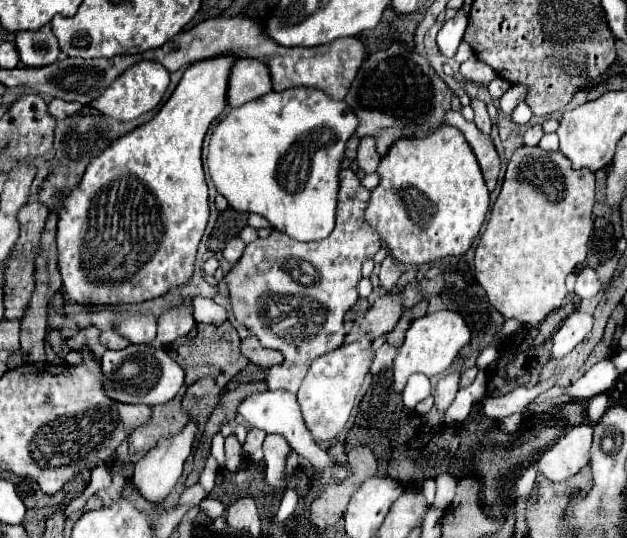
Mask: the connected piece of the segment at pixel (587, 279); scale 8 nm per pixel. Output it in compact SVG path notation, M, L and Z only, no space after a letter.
M584 267L578 275L576 275L576 287L574 293L582 299L592 299L596 293L600 291L600 279L596 277L596 271L590 267Z

